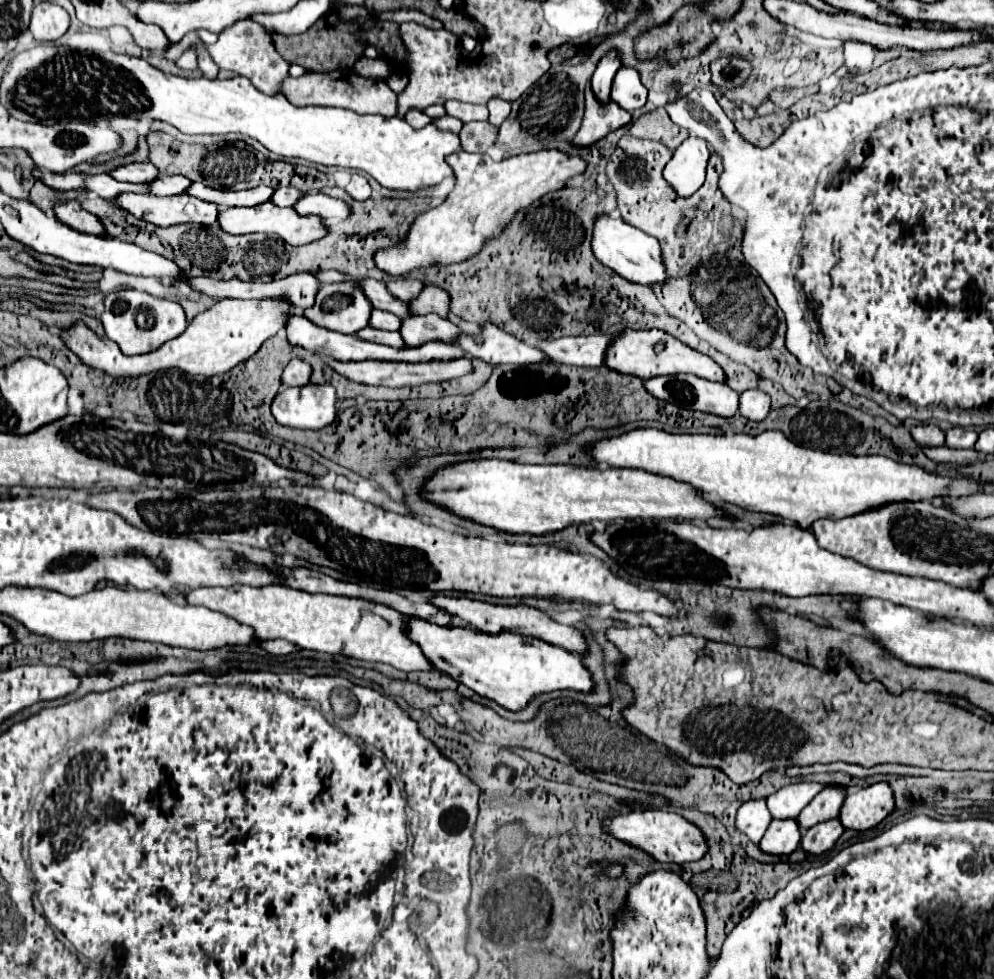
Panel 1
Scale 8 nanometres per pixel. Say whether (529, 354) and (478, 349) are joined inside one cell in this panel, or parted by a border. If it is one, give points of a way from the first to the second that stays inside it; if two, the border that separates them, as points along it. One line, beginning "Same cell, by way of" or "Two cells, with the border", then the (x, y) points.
Same cell, by way of (523, 356)

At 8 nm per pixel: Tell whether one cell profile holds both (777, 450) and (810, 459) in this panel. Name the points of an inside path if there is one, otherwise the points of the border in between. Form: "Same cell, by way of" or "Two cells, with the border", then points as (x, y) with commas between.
Same cell, by way of (812, 456)

